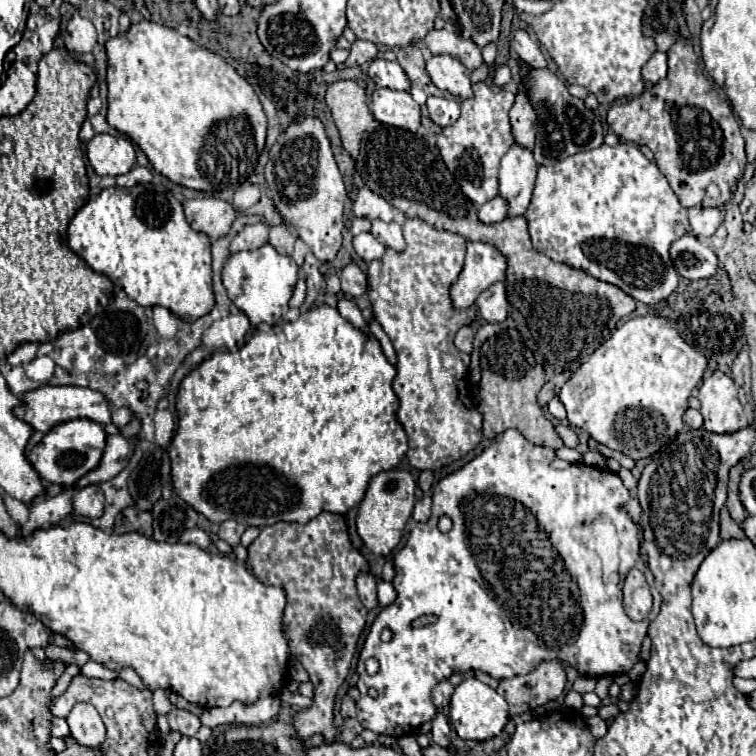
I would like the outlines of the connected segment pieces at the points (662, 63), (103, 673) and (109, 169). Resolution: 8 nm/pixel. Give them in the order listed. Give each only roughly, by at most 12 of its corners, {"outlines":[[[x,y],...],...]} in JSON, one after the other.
{"outlines":[[[655,51],[643,65],[643,79],[653,85],[667,75],[667,53]],[[91,661],[81,667],[81,675],[97,679],[117,679],[117,671]],[[103,133],[87,143],[97,175],[117,177],[135,165],[129,139]]]}

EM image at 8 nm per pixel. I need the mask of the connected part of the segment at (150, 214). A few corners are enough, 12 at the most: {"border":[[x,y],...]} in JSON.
{"border":[[163,185],[111,187],[69,247],[141,307],[197,321],[211,243]]}

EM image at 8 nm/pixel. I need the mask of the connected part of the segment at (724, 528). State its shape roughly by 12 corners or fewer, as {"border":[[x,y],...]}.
{"border":[[725,507],[721,511],[721,537],[743,537],[741,525],[731,519]]}

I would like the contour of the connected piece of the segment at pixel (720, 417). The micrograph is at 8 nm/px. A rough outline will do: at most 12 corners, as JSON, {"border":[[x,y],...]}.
{"border":[[713,371],[699,387],[703,429],[747,425],[733,379]]}

